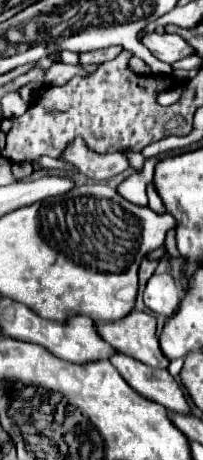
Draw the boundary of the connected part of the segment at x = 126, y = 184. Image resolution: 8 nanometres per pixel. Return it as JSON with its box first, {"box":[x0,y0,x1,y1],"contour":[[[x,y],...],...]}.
{"box":[116,159,158,205],"contour":[[[146,159],[144,163],[144,169],[142,171],[134,171],[132,175],[128,175],[118,187],[116,191],[128,199],[130,203],[136,203],[136,205],[146,205],[148,199],[146,199],[146,187],[148,183],[152,181],[152,175],[154,175],[154,165],[158,163],[158,159]]]}

